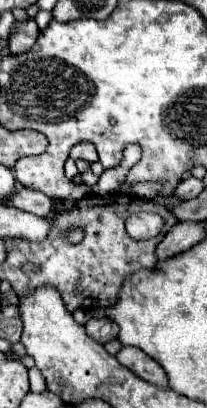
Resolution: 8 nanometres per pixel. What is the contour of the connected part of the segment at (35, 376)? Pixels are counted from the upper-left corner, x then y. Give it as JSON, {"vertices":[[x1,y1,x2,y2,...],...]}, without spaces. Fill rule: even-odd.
{"vertices":[[36,366,30,368,30,390,32,390,32,392,44,392,44,390,46,390,44,376,42,376,42,372,40,372]]}

